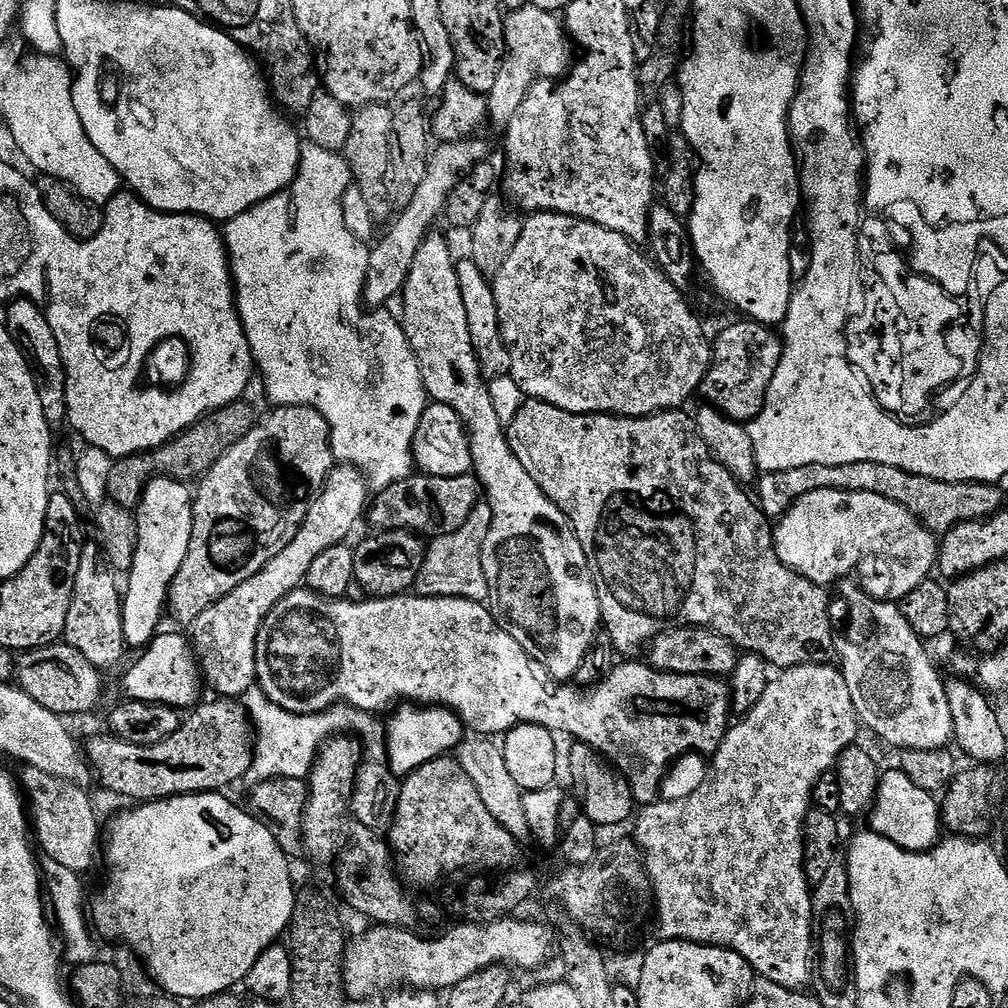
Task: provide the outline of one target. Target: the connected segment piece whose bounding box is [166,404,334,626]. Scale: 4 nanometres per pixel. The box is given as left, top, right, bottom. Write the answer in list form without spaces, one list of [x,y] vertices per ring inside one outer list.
[[[302,404],[276,406],[241,440],[234,442],[222,458],[199,481],[192,501],[192,541],[182,566],[176,571],[166,597],[170,612],[186,626],[203,611],[230,594],[240,583],[254,577],[295,538],[314,497],[321,493],[334,467],[332,430],[317,408]]]

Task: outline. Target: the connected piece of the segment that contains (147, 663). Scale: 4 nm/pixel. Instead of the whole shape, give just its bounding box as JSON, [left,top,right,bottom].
[122,632,202,710]

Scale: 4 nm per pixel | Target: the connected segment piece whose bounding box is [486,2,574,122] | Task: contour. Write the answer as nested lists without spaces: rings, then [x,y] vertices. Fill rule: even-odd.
[[[529,2],[522,8],[511,9],[505,15],[504,46],[506,55],[498,74],[498,82],[494,82],[494,90],[486,96],[491,119],[501,122],[507,122],[511,118],[536,82],[563,78],[568,75],[574,63],[574,44],[561,17],[555,12],[538,9]]]

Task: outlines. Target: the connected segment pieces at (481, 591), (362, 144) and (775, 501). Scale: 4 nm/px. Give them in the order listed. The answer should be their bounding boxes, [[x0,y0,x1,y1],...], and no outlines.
[[418,502,491,601],[342,104,394,222],[758,462,1005,534]]

